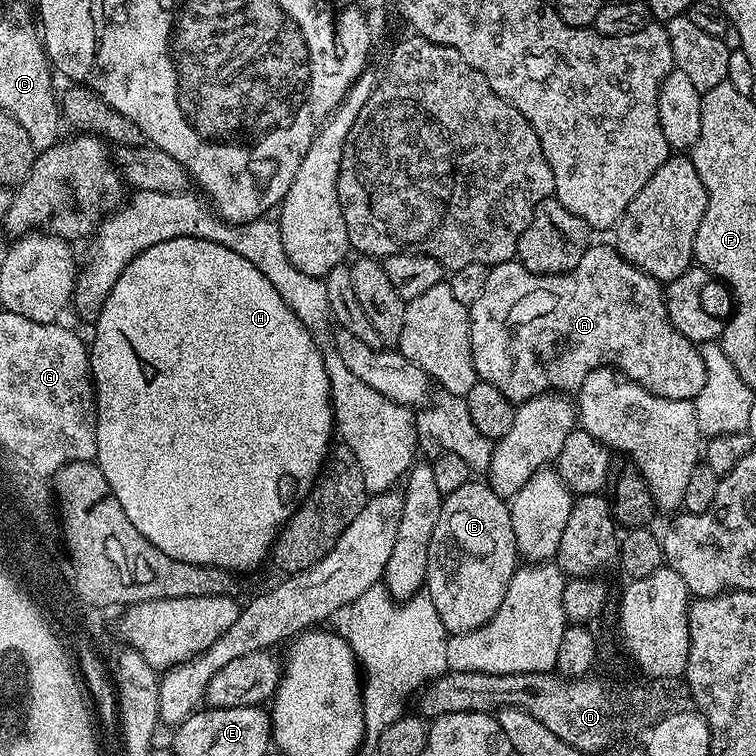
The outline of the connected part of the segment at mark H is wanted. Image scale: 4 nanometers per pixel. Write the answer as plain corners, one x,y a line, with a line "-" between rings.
170,238
170,242
158,242
158,246
150,246
150,250
144,250
138,258
134,258
134,262
130,262
126,266
126,270
122,270
118,282
114,282
114,290
110,290
110,294
106,298
106,306
102,306
102,314
95,320
94,328
96,328
96,337
93,338
92,344
90,340
90,367
96,394
95,463
99,464
102,474
106,474
106,482
110,482
110,490
114,494
114,498
118,498
118,502
122,502
122,510
126,510
126,518
130,518
130,522
134,522
134,526
138,526
138,534
142,534
151,544
158,546
158,550
162,550
172,560
203,564
210,568
227,570
232,574
248,572
251,568
258,567
263,560
267,561
280,531
312,492
312,485
321,475
326,464
326,457
330,452
328,439
334,436
332,401
328,395
328,375
324,365
324,352
316,337
308,333
306,326
302,326
302,322
296,317
294,310
290,310
290,306
286,306
286,302
282,302
282,294
278,294
278,290
274,290
274,286
270,286
270,278
266,278
266,274
262,274
262,270
258,270
258,266
254,266
254,262
246,262
246,258
242,258
242,254
234,254
234,250
230,250
226,246
218,246
218,242
206,242
202,238

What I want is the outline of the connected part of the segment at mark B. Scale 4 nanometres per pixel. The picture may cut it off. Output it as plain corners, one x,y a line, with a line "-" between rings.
469,482
458,486
448,496
443,497
440,505
438,526
434,526
434,534
428,551
428,579
426,595
432,600
445,630
453,637
470,634
481,628
502,606
502,598
506,598
506,590
510,586
510,578
518,567
518,553
514,542
514,526
510,522
510,507
505,497
494,494
487,483

